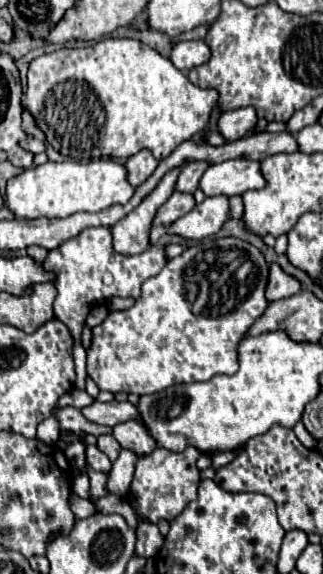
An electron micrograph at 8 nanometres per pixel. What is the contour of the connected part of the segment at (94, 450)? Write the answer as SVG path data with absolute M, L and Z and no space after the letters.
M88 445L88 449L86 449L86 459L88 459L88 463L92 465L92 469L94 469L94 471L100 471L100 473L108 473L110 467L112 467L110 459L108 459L96 445Z

